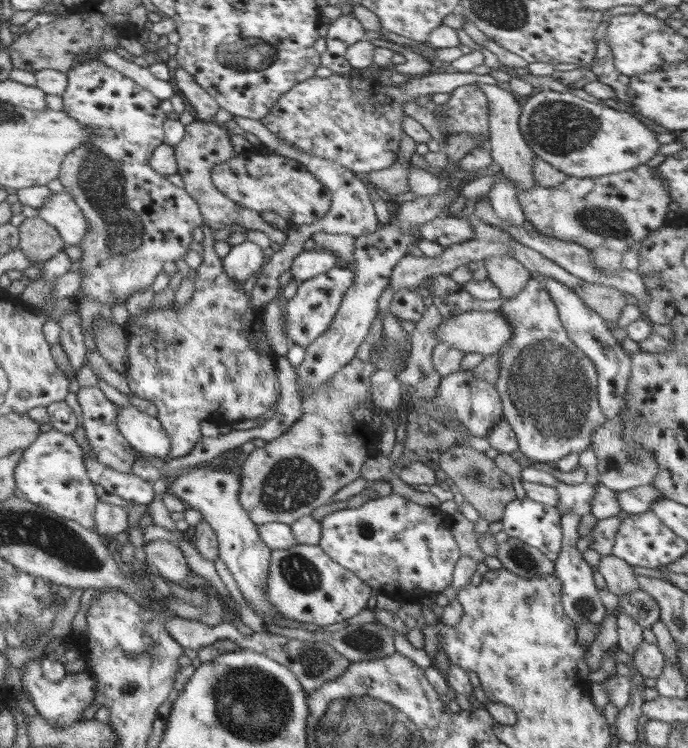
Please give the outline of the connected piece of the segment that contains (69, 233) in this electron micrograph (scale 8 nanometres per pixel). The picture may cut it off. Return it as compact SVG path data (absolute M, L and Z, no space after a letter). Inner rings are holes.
M54 192L37 209L38 216L60 233L66 245L80 246L88 222L70 194Z

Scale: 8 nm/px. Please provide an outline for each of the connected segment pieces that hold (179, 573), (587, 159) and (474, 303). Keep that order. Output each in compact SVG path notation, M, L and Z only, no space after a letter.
M157 541L149 543L144 547L146 552L146 562L151 566L151 570L155 571L159 576L163 576L167 582L171 581L176 584L186 585L186 578L192 574L192 569L186 563L182 550L174 544L165 541Z
M543 90L522 101L519 131L536 156L550 163L568 177L592 178L616 174L646 164L658 154L660 142L639 118L625 111L618 111L602 103L586 101L570 92Z
M438 274L426 277L418 285L420 290L432 290L429 302L433 303L446 319L450 315L458 315L468 311L498 311L502 307L502 298L498 300L484 300L474 298L464 289L463 285L456 283L450 275Z

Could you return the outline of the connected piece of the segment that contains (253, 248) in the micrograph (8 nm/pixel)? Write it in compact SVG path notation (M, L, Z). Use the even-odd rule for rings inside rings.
M249 240L230 247L230 251L222 259L224 273L232 282L243 284L251 276L257 276L266 263L264 252L258 244Z

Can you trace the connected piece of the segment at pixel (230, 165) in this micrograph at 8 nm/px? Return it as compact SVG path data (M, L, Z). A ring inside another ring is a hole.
M256 149L236 153L226 161L212 165L214 186L238 206L254 212L270 210L286 218L292 225L312 224L314 220L328 214L333 193L329 191L298 159L269 152L262 155Z

